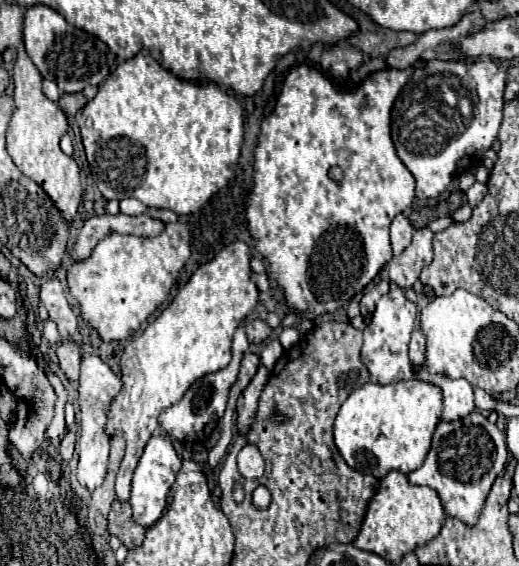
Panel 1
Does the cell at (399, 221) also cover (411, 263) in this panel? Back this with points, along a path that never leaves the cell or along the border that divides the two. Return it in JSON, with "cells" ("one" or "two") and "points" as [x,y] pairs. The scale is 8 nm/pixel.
{"cells":"two","points":[[394,255],[399,255],[400,253],[402,253],[404,249],[406,249],[408,245],[410,245],[415,230]]}

